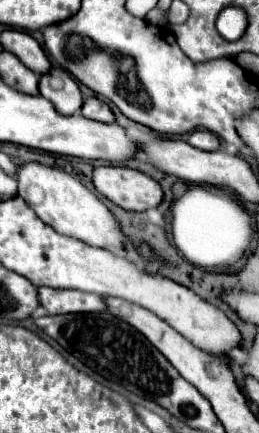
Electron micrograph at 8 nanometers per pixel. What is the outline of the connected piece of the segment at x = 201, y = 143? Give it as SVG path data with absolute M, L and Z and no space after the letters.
M196 130L190 134L188 142L200 150L218 150L218 138L214 134L210 134L208 130Z

